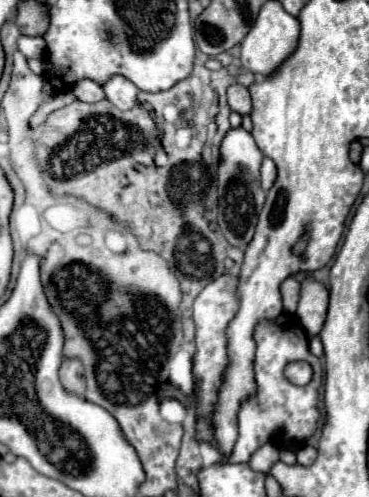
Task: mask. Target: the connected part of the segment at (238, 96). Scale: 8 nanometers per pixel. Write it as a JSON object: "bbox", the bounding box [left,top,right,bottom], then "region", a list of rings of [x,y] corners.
{"bbox":[228,84,252,116],"region":[[[232,84],[228,88],[228,104],[234,112],[238,112],[240,116],[246,116],[252,112],[252,100],[250,100],[250,92],[246,86],[240,84]]]}

